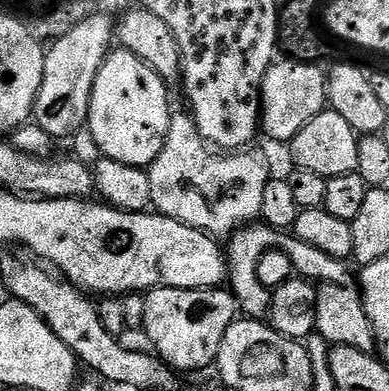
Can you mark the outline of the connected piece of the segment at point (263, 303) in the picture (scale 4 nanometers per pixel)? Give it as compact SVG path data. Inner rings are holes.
M249 223L237 229L227 241L227 285L233 298L237 301L238 310L246 318L265 319L269 316L271 293L270 290L263 287L263 283L259 283L257 268L261 256L272 249L283 251L291 260L294 272L310 282L339 286L350 286L354 282L354 274L352 277L345 261L324 254L317 247L311 247L309 243L303 243L298 237L292 236L288 232L272 229L271 226L264 223L253 224Z

